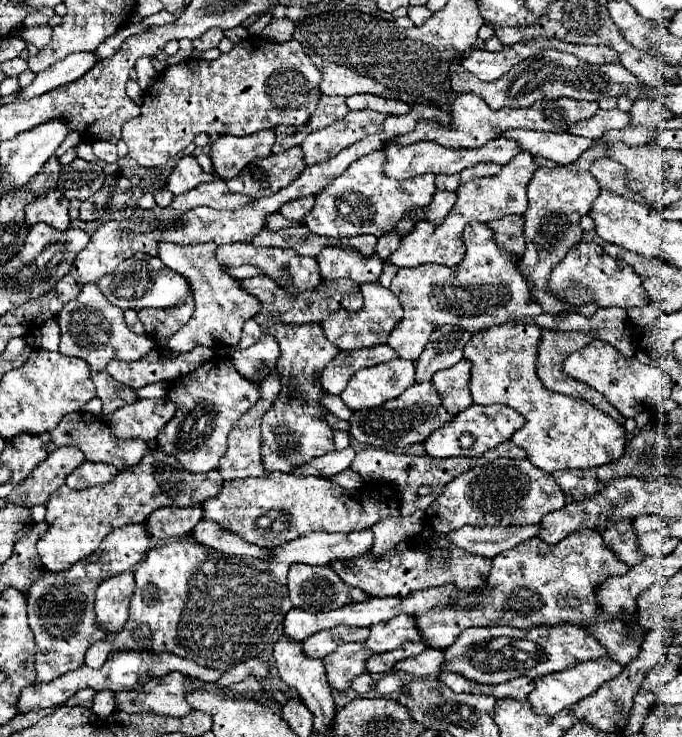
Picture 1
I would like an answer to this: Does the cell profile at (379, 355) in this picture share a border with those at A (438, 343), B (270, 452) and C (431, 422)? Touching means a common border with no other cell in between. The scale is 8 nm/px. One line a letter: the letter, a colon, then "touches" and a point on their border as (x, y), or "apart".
A: apart
B: touches (322, 370)
C: apart

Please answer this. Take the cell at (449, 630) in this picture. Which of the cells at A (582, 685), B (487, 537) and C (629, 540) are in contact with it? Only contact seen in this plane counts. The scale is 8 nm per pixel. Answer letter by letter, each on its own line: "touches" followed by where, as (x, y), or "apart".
A: touches (616, 661)
B: touches (513, 547)
C: touches (612, 552)

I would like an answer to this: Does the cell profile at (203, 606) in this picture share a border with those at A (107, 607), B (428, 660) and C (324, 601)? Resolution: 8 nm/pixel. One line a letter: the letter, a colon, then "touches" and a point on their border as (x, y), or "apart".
A: touches (128, 604)
B: apart
C: touches (288, 570)

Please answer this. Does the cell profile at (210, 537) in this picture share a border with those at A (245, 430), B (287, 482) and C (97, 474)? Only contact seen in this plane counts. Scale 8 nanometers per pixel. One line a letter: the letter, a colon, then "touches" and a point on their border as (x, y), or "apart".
A: apart
B: touches (236, 533)
C: apart

